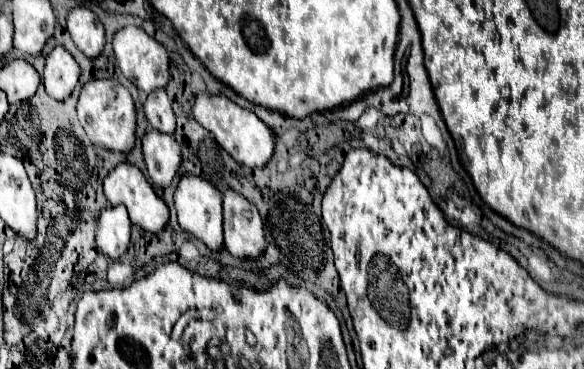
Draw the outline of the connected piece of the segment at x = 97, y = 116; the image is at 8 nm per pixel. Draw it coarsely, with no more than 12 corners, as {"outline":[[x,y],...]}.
{"outline":[[113,78],[83,86],[77,114],[93,146],[129,154],[135,104]]}

